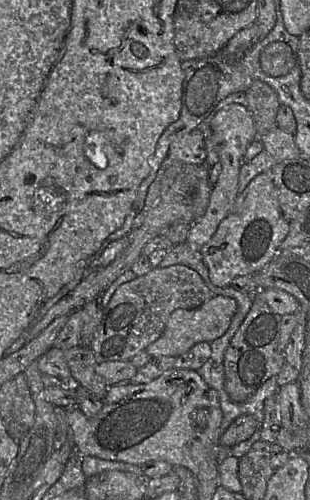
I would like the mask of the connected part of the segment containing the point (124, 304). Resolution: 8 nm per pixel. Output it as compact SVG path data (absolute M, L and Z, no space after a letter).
M179 264L165 268L153 268L147 274L124 283L115 291L109 304L104 308L102 322L90 344L97 364L109 361L131 360L139 352L146 350L150 344L162 335L173 311L176 309L196 309L214 295L195 270Z

